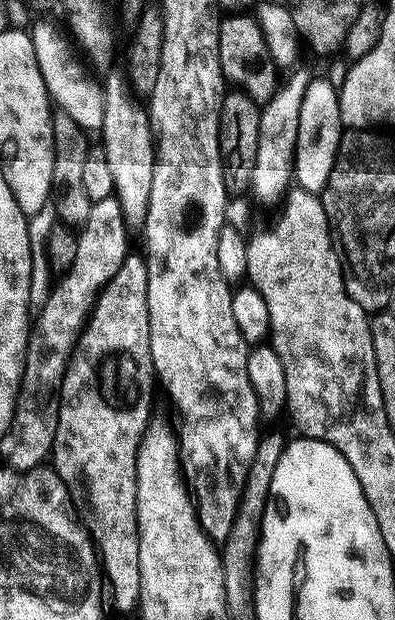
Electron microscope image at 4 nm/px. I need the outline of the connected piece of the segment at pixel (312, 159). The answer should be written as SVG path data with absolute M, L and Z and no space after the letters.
M314 78L306 86L306 94L302 102L302 110L298 114L298 138L296 139L296 147L294 149L294 180L297 180L299 187L303 191L313 194L323 193L324 183L328 181L330 170L334 166L334 158L336 151L340 145L340 137L342 135L342 125L340 123L340 98L338 95L337 85L331 84L328 80L320 80Z

